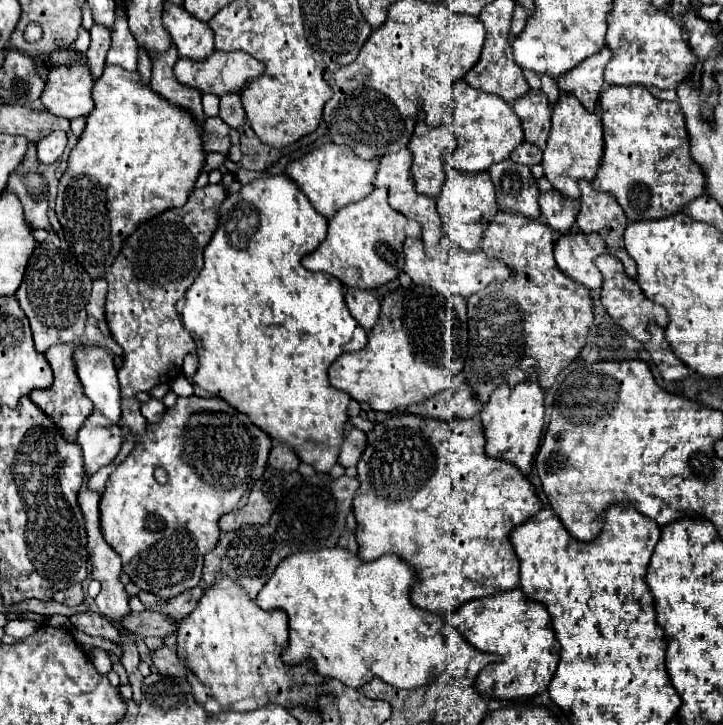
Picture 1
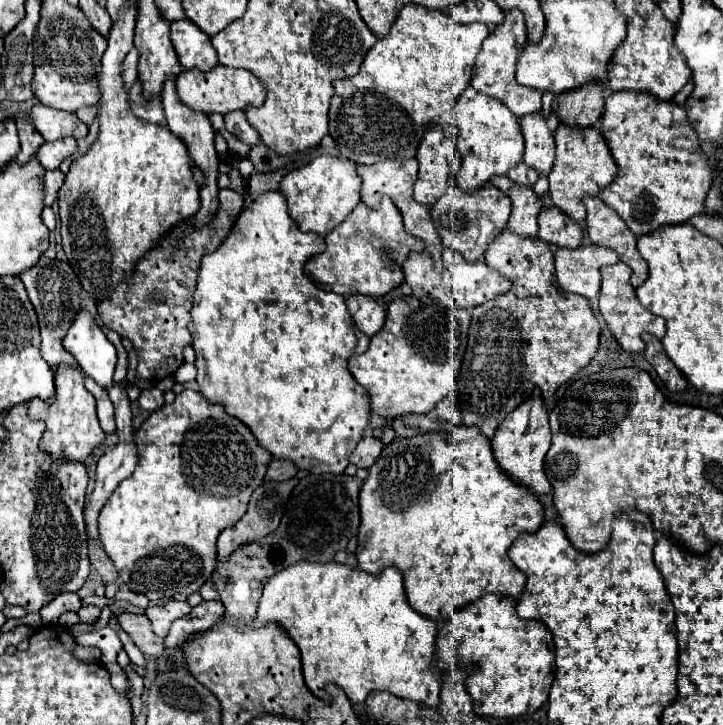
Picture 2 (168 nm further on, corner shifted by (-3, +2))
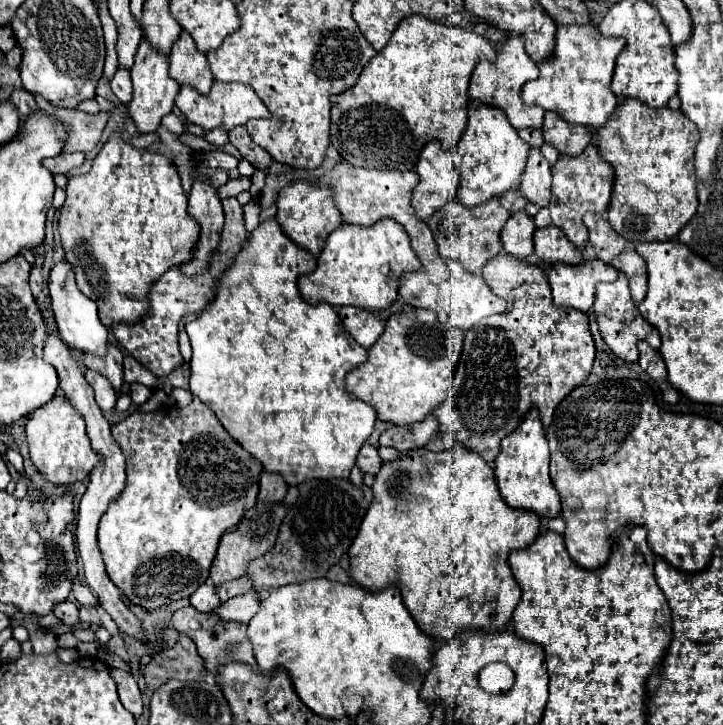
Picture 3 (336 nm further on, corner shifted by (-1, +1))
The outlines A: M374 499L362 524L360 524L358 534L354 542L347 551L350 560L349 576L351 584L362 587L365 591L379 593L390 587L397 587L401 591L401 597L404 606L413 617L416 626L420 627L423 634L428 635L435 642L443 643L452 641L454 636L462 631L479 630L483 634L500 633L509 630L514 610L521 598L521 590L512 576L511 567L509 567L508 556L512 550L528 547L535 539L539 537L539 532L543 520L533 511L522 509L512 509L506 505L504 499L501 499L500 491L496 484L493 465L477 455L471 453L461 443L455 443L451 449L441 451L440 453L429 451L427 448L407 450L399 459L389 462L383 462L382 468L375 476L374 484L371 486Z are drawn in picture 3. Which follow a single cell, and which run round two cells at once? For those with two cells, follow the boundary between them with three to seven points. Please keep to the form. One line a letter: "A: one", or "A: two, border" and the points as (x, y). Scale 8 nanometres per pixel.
A: one

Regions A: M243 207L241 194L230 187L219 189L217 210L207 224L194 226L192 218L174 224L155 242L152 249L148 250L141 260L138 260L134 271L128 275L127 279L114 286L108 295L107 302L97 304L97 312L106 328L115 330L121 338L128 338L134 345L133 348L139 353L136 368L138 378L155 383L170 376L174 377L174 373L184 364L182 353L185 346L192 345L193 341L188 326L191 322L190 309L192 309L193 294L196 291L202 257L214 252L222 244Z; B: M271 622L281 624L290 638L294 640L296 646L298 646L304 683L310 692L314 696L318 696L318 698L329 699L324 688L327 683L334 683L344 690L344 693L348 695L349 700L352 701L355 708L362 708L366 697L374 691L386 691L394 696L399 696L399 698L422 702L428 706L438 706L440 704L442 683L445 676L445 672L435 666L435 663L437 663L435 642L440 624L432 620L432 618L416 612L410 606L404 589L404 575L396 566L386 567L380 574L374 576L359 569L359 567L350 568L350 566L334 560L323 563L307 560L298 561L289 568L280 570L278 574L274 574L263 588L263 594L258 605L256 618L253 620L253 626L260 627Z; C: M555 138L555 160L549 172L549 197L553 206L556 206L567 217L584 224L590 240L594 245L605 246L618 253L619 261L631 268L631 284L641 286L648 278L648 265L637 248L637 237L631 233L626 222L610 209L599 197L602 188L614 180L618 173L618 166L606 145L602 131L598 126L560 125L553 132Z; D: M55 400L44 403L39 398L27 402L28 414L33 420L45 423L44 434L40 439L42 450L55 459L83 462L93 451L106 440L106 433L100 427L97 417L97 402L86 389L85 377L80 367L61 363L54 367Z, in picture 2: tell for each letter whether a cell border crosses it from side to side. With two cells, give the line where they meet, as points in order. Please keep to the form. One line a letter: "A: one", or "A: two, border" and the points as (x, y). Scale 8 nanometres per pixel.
A: one
B: one
C: two, border (598, 196), (588, 194), (582, 200), (586, 210), (584, 223)
D: one

